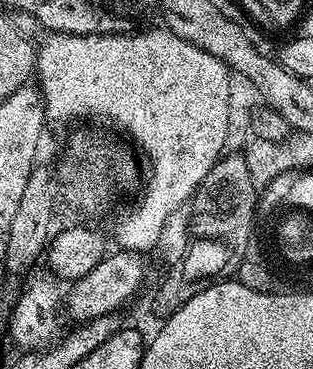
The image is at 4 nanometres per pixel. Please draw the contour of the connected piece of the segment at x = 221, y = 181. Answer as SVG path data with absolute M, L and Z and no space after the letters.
M245 153L230 154L219 158L218 163L204 176L204 180L196 188L193 198L188 203L190 210L190 242L196 240L229 240L230 244L249 245L255 226L252 212L258 209L254 200L254 182L250 182L250 174L246 174L248 157Z

